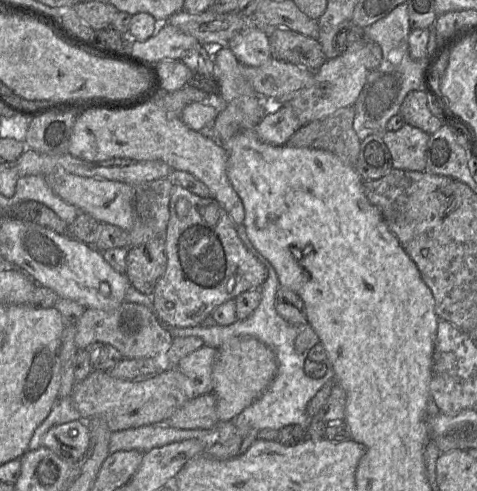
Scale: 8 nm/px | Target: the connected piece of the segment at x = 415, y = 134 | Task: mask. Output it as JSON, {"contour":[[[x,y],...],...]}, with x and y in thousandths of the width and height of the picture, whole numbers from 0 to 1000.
{"contour":[[[853,251],[832,267],[811,267],[803,287],[818,308],[824,342],[891,348],[899,279],[901,273]]]}

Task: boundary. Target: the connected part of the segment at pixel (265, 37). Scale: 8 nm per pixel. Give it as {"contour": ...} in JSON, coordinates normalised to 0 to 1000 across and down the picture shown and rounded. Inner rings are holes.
{"contour":[[[528,55],[493,71],[476,94],[505,130],[547,134],[572,116],[564,61],[568,59]]]}

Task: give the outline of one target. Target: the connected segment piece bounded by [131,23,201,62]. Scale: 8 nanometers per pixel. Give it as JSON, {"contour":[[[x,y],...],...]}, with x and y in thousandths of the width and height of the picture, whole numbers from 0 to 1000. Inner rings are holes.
{"contour":[[[338,47],[325,69],[308,81],[277,84],[275,110],[321,126],[379,122],[390,104],[415,92],[421,90],[405,73]]]}

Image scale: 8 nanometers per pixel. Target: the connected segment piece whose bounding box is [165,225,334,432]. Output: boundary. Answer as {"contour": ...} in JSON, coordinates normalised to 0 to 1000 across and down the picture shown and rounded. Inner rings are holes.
{"contour":[[[495,458],[501,485],[516,505],[560,546],[562,564],[547,582],[547,613],[532,635],[512,652],[497,652],[478,664],[451,660],[442,666],[423,662],[375,668],[346,664],[363,688],[407,684],[419,688],[428,703],[459,711],[482,690],[497,686],[530,686],[558,705],[577,721],[581,756],[566,784],[556,796],[503,841],[488,862],[495,872],[526,870],[541,880],[553,874],[581,876],[606,868],[629,866],[646,872],[650,849],[644,843],[644,825],[662,800],[690,776],[700,774],[700,756],[690,739],[686,758],[675,770],[658,772],[637,758],[637,737],[652,709],[667,701],[669,688],[654,666],[644,658],[637,662],[614,662],[595,652],[577,629],[577,605],[587,585],[581,556],[570,540],[532,505],[514,481],[514,462]]]}

